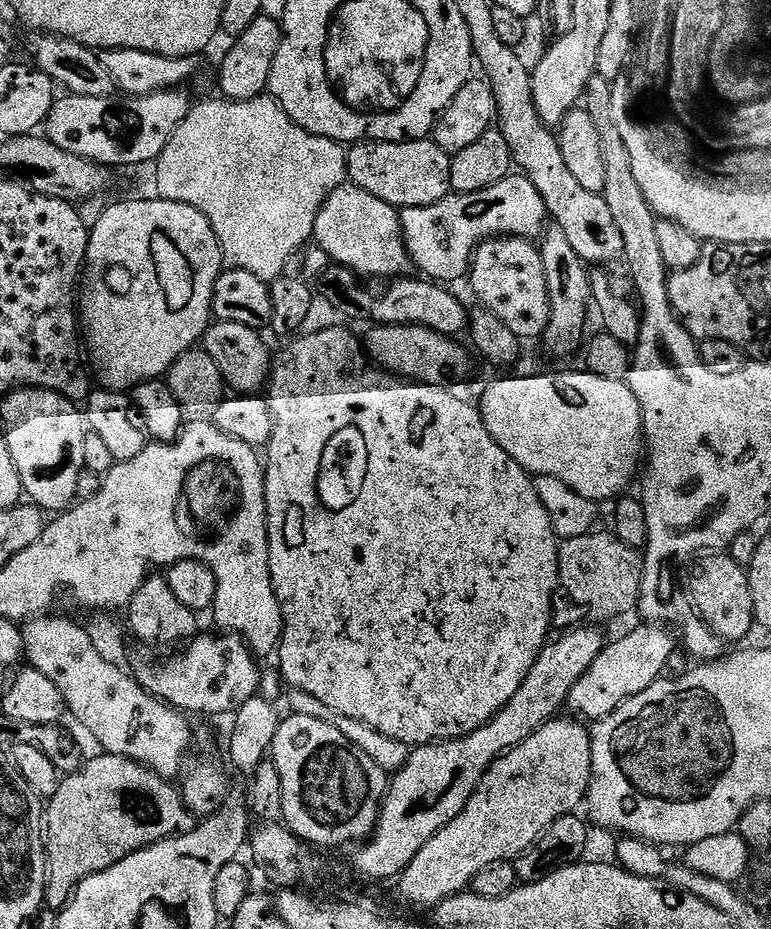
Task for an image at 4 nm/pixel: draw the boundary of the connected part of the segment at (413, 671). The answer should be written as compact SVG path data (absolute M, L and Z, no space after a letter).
M324 328L321 332L316 332L313 336L305 338L301 344L296 344L292 348L292 353L285 358L284 364L277 363L272 369L270 383L266 388L266 396L269 408L272 409L272 440L266 446L268 460L266 456L266 467L264 469L264 501L268 511L268 553L270 554L270 574L272 575L272 585L274 594L280 603L282 618L284 619L284 635L282 643L278 649L280 664L278 671L284 678L285 685L289 689L314 694L318 702L326 702L330 710L338 710L346 718L354 718L354 722L362 722L378 734L386 734L386 738L398 738L398 742L409 746L419 746L421 744L438 744L442 740L457 740L463 736L474 734L482 726L494 719L518 694L518 688L526 682L526 676L534 666L536 659L540 657L540 651L545 644L549 643L548 627L552 624L552 599L560 588L560 544L554 526L550 522L550 514L546 514L546 506L542 506L542 498L538 498L533 477L494 438L490 438L490 430L486 430L484 420L480 417L479 407L475 403L467 404L464 400L459 400L449 389L444 386L432 384L418 384L415 382L392 382L385 388L351 388L344 384L340 377L340 371L348 368L356 360L356 355L362 352L362 344L356 341L356 336L348 328Z

